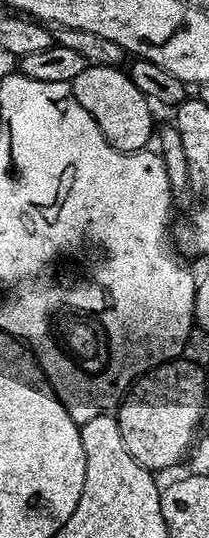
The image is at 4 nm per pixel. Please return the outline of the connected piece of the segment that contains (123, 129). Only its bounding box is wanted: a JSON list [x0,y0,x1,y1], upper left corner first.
[71,65,155,151]

